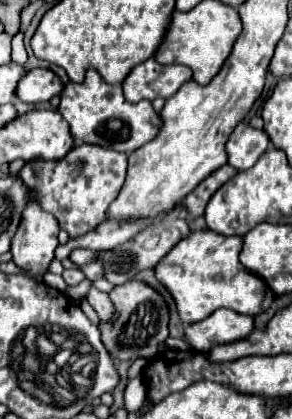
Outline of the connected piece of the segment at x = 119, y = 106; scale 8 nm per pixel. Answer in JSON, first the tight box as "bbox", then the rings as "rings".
{"bbox":[58,68,162,154],"rings":[[[94,68],[86,72],[84,82],[80,84],[68,82],[60,98],[62,100],[60,100],[58,112],[68,120],[70,134],[76,144],[80,142],[100,144],[104,148],[114,148],[118,152],[130,154],[132,150],[150,142],[158,134],[158,128],[162,124],[162,120],[158,118],[158,114],[154,112],[148,100],[130,104],[122,94],[122,86],[108,84],[106,80],[102,80],[102,76]]]}

